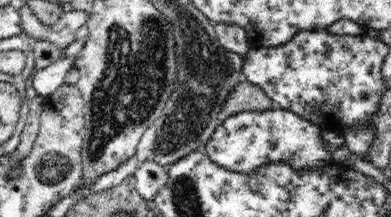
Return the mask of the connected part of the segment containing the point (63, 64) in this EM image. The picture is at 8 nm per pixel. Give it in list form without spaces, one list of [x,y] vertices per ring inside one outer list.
[[[62,56],[60,60],[56,60],[50,66],[36,70],[30,78],[29,86],[34,87],[38,95],[43,98],[52,95],[65,84],[64,78],[76,62],[77,58],[74,56],[72,58]]]

